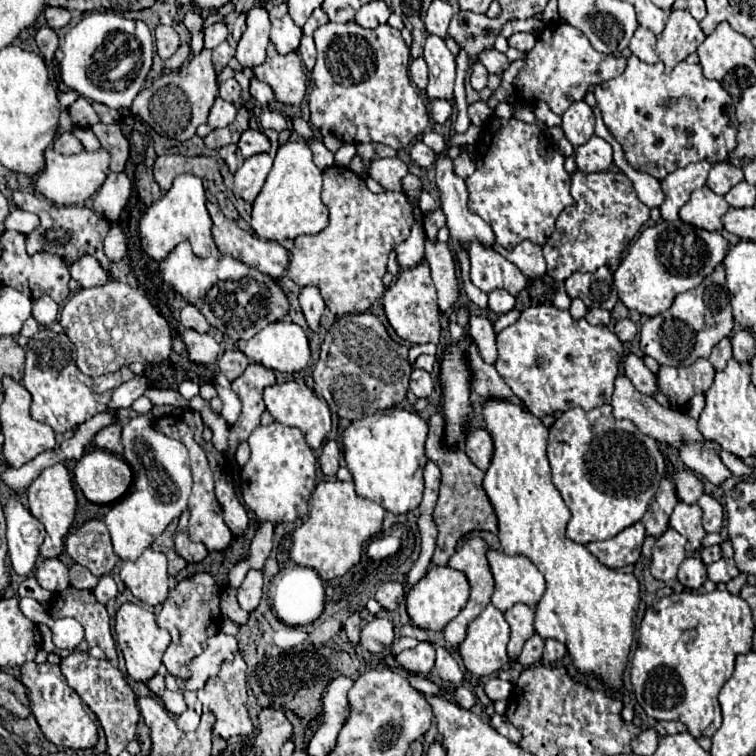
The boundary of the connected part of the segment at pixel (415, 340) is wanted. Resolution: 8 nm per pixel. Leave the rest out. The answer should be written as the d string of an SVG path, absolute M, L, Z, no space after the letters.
M421 262L415 268L403 270L397 278L397 282L393 282L385 296L385 314L389 318L389 324L395 328L395 332L409 344L427 344L439 342L439 332L441 332L441 324L439 324L439 308L437 308L437 292L429 274L429 266L427 262Z

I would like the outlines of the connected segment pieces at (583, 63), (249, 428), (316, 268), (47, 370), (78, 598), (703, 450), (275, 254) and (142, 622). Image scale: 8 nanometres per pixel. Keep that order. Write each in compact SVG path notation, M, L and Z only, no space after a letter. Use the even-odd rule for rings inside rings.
M567 22L547 24L539 34L537 44L531 52L527 52L527 66L515 78L515 86L525 94L533 94L535 100L543 100L555 114L563 114L571 102L583 100L587 94L587 86L597 86L605 80L619 76L625 70L623 56L611 56L597 52L587 36L573 28ZM531 86L531 88L529 88Z
M249 364L247 370L233 382L233 390L239 394L241 402L243 402L243 412L241 412L239 420L229 428L229 432L231 432L229 434L229 446L231 446L229 458L235 468L237 468L237 464L233 458L233 450L239 442L247 440L247 436L259 426L259 418L265 410L263 390L273 384L275 384L275 372L261 364Z
M331 166L323 170L321 200L329 210L329 224L319 234L295 238L287 276L299 286L317 286L327 308L337 316L351 312L367 312L385 292L381 278L387 272L389 254L409 236L409 230L413 226L411 204L407 204L407 196L401 192L373 194L365 186L365 180L355 172L351 172L347 166Z
M43 328L33 338L29 338L23 386L33 396L31 416L39 422L49 424L59 434L75 430L75 426L105 410L111 398L111 390L115 390L121 382L127 382L133 376L135 374L129 368L121 368L113 376L101 376L99 380L93 380L79 372L75 364L75 346L65 334L55 334L51 328Z
M69 586L53 604L53 618L75 618L85 628L83 646L99 646L105 650L107 660L117 660L115 642L111 638L111 620L103 604L99 604L91 590L77 590Z
M711 442L707 446L685 444L679 448L679 454L689 470L693 470L695 474L701 474L703 478L707 478L713 484L723 484L731 476L731 472L719 458L719 450L717 450L715 442Z
M207 202L207 210L209 210L211 218L213 218L213 240L215 240L215 244L221 250L223 256L235 256L239 262L243 262L243 264L247 264L247 266L271 276L273 280L279 280L283 276L283 272L287 268L287 262L289 262L289 254L279 242L259 240L257 236L241 230L237 226L237 222L235 220L227 220L223 216L223 212L219 210L219 206L213 204L213 202Z
M123 604L117 610L115 632L117 632L117 644L127 662L127 674L131 678L135 678L137 682L149 682L157 674L157 670L161 666L161 658L163 658L167 646L171 644L169 632L157 626L155 614L151 610L141 608L137 604Z

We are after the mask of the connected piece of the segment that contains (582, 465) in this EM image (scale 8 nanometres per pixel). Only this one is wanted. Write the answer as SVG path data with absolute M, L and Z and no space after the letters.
M599 406L593 410L571 408L563 412L549 428L547 458L553 470L553 484L561 492L565 504L571 510L567 524L567 538L579 544L593 540L609 540L627 526L639 522L647 512L647 504L655 494L659 478L665 472L665 458L653 438L641 436L639 428L629 420L617 420L611 414L611 406Z

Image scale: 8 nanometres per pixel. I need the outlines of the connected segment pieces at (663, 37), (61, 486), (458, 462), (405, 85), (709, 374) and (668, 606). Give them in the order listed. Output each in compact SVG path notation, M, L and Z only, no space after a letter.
M673 10L663 32L657 36L657 56L665 64L669 74L679 62L697 50L705 40L705 34L699 28L699 22L687 10Z
M53 464L51 468L43 470L41 476L31 484L27 490L29 496L29 510L31 514L45 526L45 540L39 548L43 558L57 558L65 546L65 536L73 524L75 510L77 510L77 494L73 490L73 480L65 464Z
M433 414L429 418L429 436L427 436L427 458L433 460L439 470L441 470L441 490L439 490L439 500L433 512L439 536L437 536L437 548L433 554L433 562L437 566L447 566L451 554L457 550L459 538L473 530L489 530L497 532L497 516L495 510L491 508L491 502L487 500L487 494L483 492L483 472L471 464L467 454L461 448L447 448L443 444L443 434L445 434L445 422L441 414Z
M327 22L319 26L313 34L317 46L317 62L311 72L309 84L309 108L311 108L311 124L315 128L329 130L337 140L347 144L361 144L361 142L381 142L395 150L407 148L413 138L423 134L429 124L429 114L425 102L413 88L409 78L409 48L401 38L397 28L389 24L381 24L375 30L361 28L355 22L337 24Z
M695 360L691 366L675 368L675 366L661 366L655 374L655 380L659 384L659 392L669 398L671 410L687 412L689 400L705 392L711 386L711 380L715 378L715 368L709 364L709 360Z
M717 588L707 594L673 592L661 598L657 604L645 610L645 616L639 624L637 650L631 660L631 682L637 702L649 718L679 720L687 726L687 732L693 738L711 738L721 726L721 708L717 694L733 674L735 656L751 650L753 632L755 626L749 604L741 596L735 596L725 588Z

